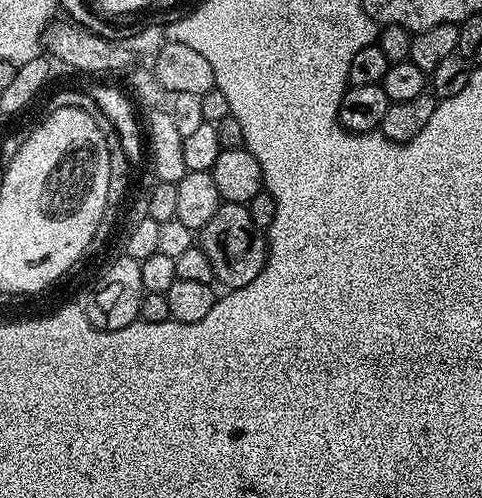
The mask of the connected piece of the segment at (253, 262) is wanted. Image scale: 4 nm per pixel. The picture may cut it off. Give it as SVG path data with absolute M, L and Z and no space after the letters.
M231 201L218 206L216 215L204 223L200 231L200 248L208 255L208 263L212 263L215 282L227 290L248 287L260 271L266 266L268 237L263 230L252 223L252 215L245 205L237 205Z

